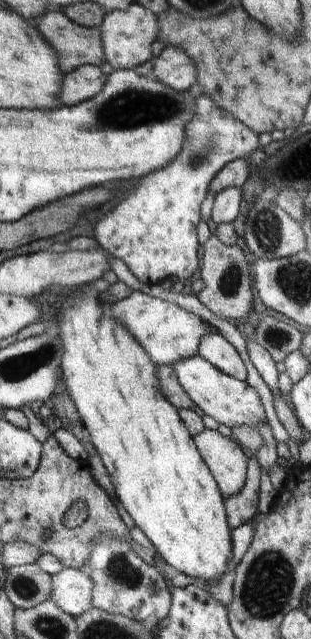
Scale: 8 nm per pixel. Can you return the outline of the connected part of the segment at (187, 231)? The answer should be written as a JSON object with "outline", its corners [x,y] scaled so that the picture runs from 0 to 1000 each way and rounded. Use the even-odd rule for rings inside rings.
{"outline":[[[672,149],[627,155],[627,183],[595,199],[595,224],[582,239],[524,264],[486,268],[447,277],[444,286],[412,299],[405,308],[331,343],[305,351],[302,369],[344,394],[399,408],[415,424],[469,446],[518,444],[534,438],[595,440],[640,418],[640,377],[633,351],[646,344],[646,318],[691,274],[743,252],[807,244],[833,232],[833,210],[788,199],[778,189],[691,164]]]}

